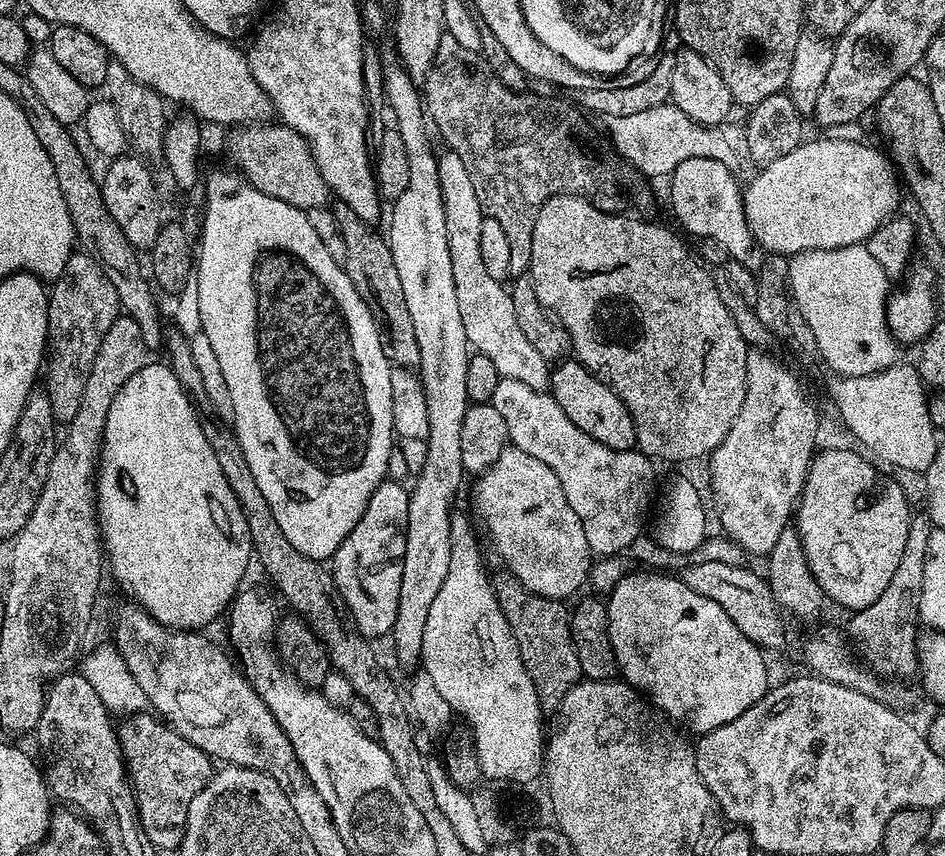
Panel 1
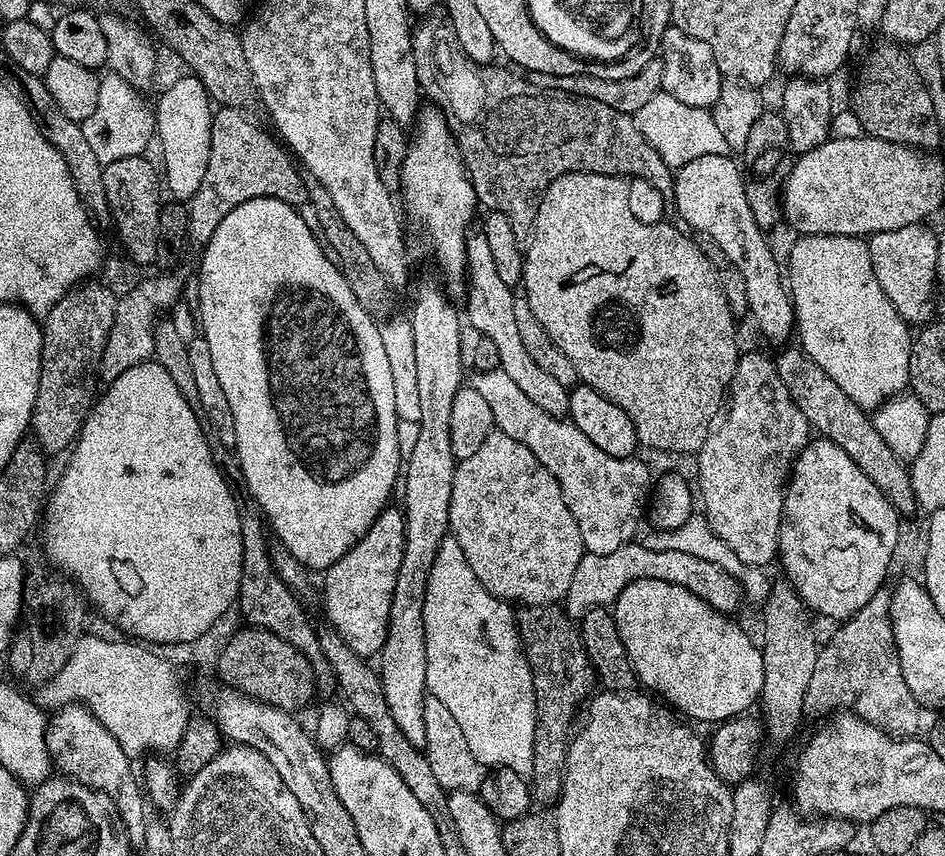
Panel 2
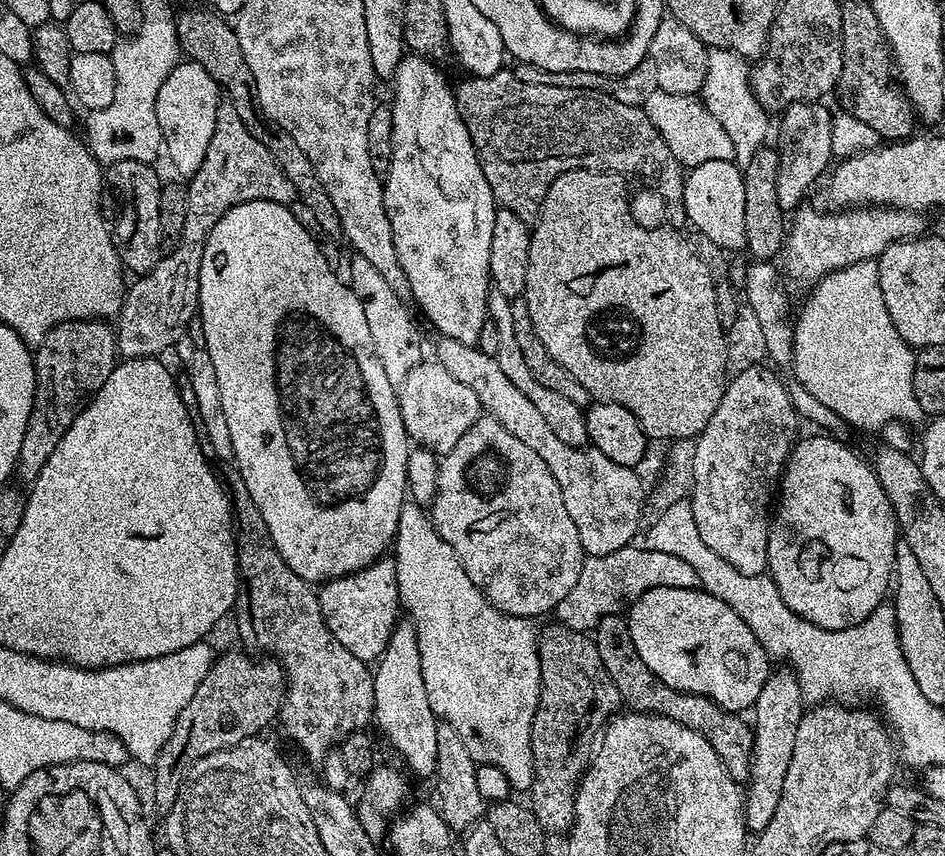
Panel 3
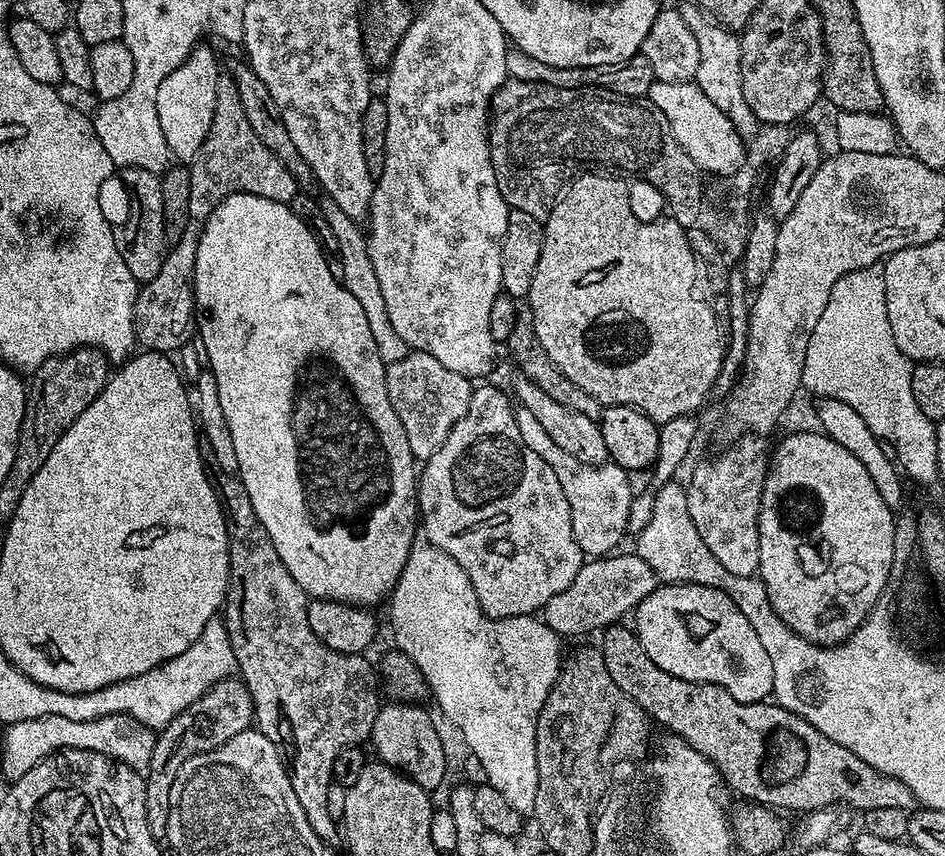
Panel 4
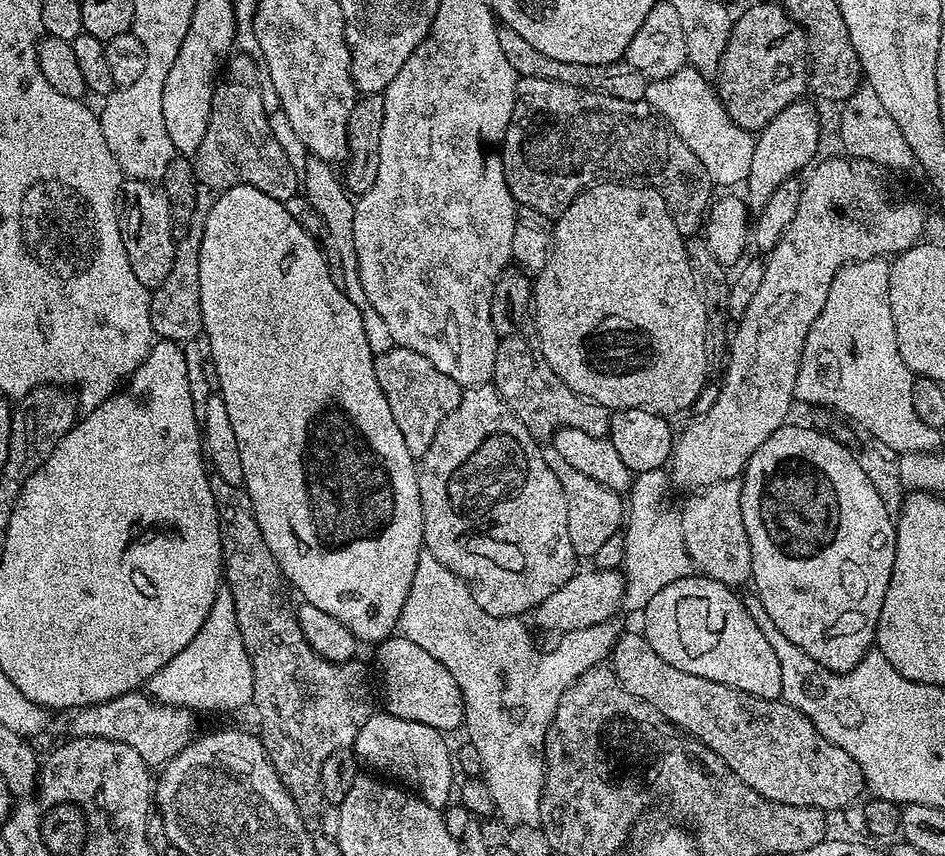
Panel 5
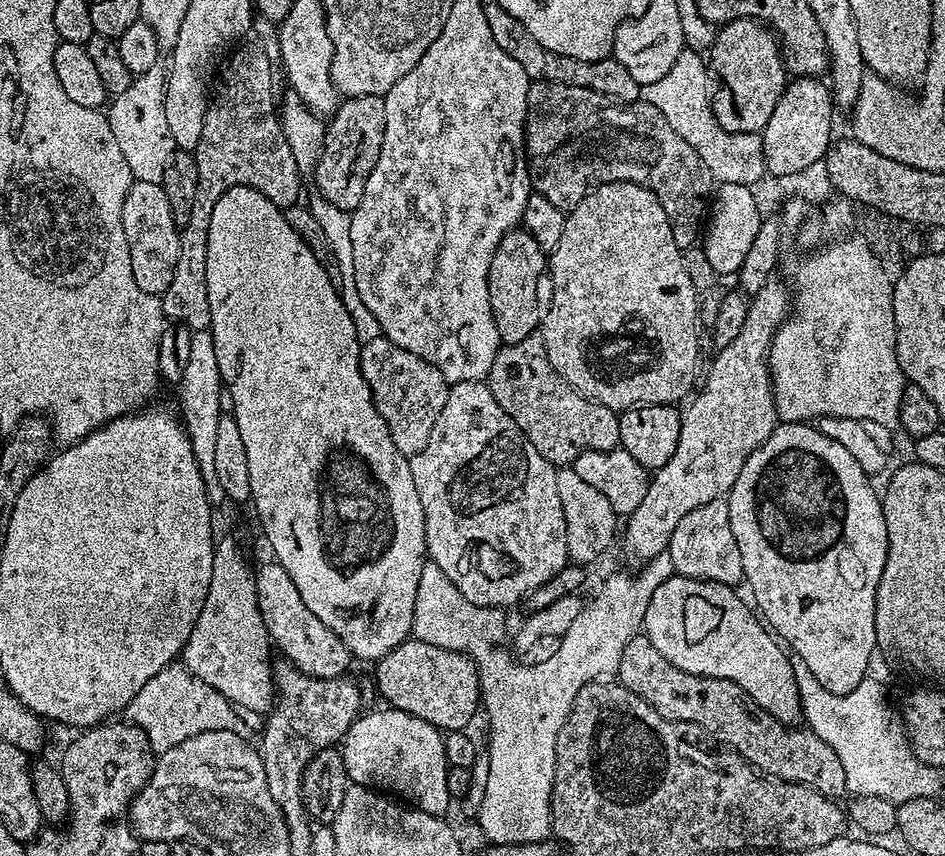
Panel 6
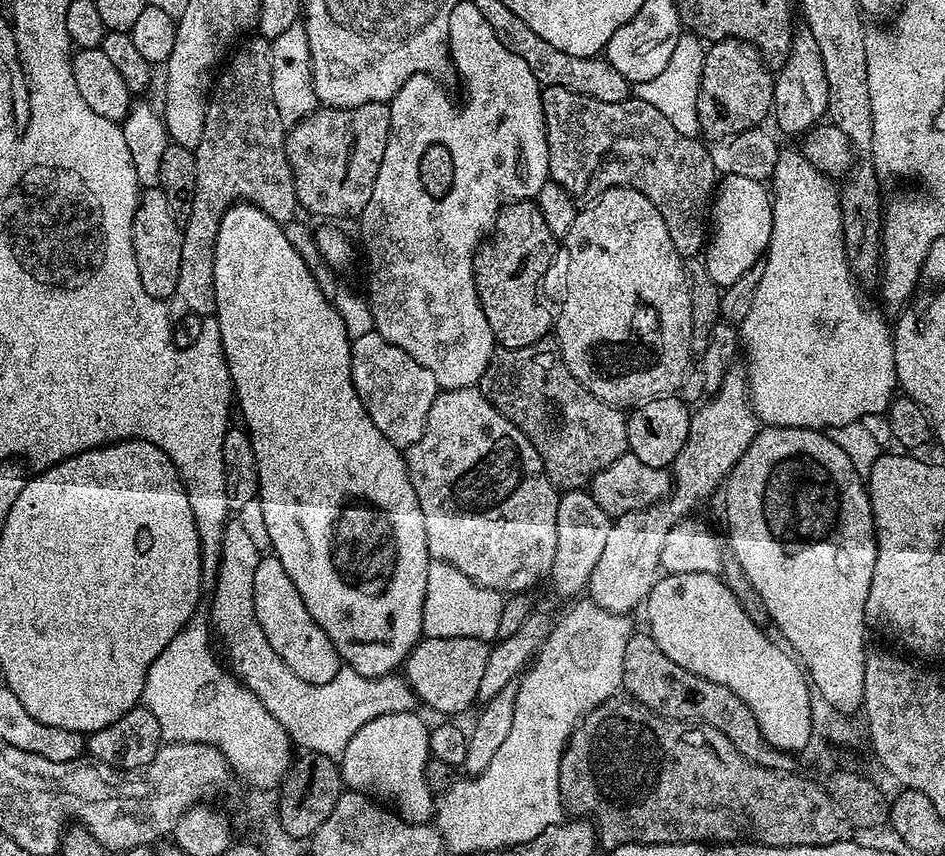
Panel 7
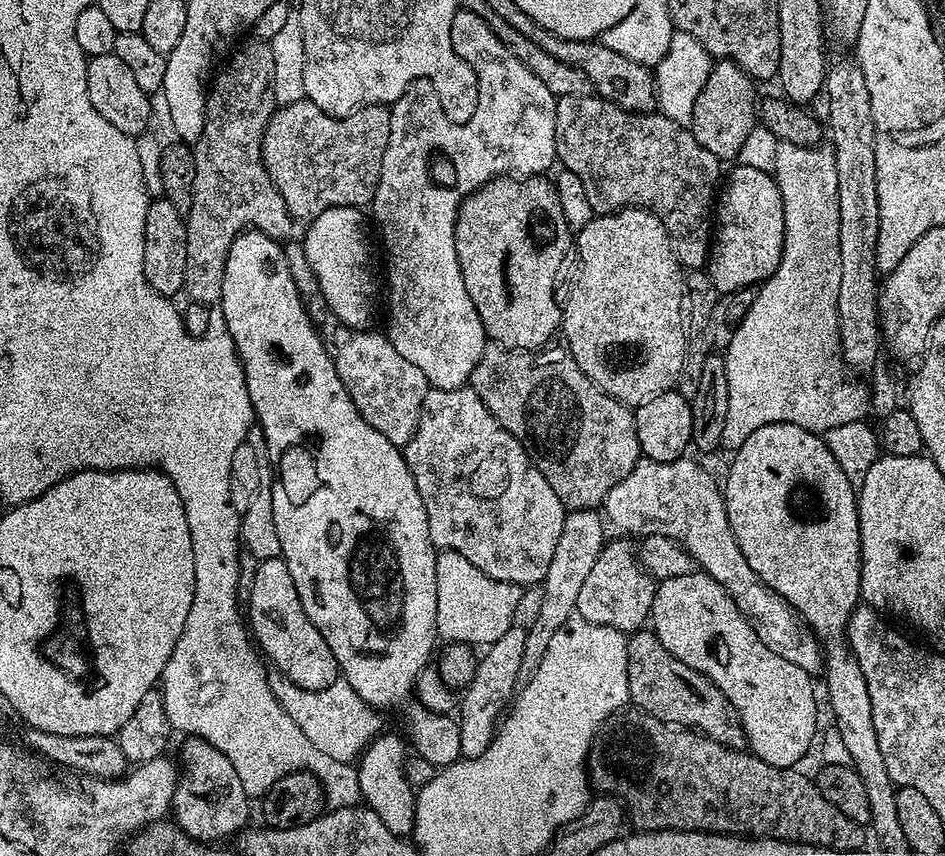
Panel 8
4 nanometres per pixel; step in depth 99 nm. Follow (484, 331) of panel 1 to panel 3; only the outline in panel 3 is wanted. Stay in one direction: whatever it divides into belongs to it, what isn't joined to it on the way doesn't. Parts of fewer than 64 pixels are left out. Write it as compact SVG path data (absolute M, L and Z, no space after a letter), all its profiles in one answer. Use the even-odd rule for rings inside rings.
M495 290L489 291L488 320L495 323L498 339L502 342L499 344L498 354L495 356L498 366L502 366L502 374L506 374L506 378L510 378L510 382L514 382L514 386L518 386L518 390L522 390L523 394L530 398L532 405L541 412L542 418L546 418L550 430L554 430L558 439L566 442L566 446L585 447L588 444L585 409L574 406L574 402L570 402L570 398L562 398L562 394L557 394L554 390L542 386L542 382L538 382L538 378L534 378L534 374L530 374L530 366L526 366L526 358L522 354L521 348L518 347L518 338L514 338L512 301L506 298L506 294Z

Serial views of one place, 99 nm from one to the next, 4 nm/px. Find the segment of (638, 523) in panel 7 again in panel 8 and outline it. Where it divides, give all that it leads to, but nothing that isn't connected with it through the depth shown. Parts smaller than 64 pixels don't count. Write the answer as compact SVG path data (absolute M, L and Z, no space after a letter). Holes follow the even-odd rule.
M609 539L598 554L598 562L590 566L590 574L586 574L586 582L582 582L582 590L578 590L575 615L586 622L631 634L643 629L651 617L656 585L657 581L640 567L633 545L631 548L624 540Z

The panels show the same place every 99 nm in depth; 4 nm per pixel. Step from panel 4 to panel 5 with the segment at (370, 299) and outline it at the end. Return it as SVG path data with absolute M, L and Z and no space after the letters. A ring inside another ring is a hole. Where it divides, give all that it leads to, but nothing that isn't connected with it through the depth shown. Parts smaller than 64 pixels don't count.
M309 155L307 159L308 165L302 168L302 196L304 192L309 206L316 211L317 218L324 223L324 228L328 231L328 240L332 243L337 258L340 259L340 272L344 275L342 287L350 298L350 302L354 302L354 306L358 306L358 314L362 314L362 326L366 330L366 342L370 342L372 355L378 357L384 352L389 352L394 345L386 322L382 322L382 318L378 318L378 310L374 310L374 306L370 306L370 298L366 298L366 290L362 290L362 282L358 274L358 258L354 254L354 210L356 205L333 165L327 164L314 155Z

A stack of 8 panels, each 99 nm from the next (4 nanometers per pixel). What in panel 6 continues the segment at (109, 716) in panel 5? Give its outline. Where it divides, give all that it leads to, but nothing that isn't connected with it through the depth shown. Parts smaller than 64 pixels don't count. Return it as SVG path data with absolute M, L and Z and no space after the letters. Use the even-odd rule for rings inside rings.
M176 662L154 674L154 678L150 678L146 686L142 686L138 694L134 694L126 709L127 719L144 731L146 738L152 743L153 753L156 754L186 742L186 738L194 738L194 734L206 734L210 730L233 730L237 727L236 715L238 715L237 709L222 694L218 694L214 686L206 686L206 682L202 682Z

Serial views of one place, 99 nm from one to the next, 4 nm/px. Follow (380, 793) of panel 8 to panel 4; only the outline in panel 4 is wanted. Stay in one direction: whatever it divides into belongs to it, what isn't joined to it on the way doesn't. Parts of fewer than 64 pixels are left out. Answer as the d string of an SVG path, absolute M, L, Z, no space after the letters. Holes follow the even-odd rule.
M385 703L378 718L374 718L376 729L372 731L370 744L376 747L380 755L377 756L379 763L389 764L403 776L409 776L418 786L433 790L443 782L448 772L448 760L444 757L444 744L440 741L439 730L420 707L419 703Z

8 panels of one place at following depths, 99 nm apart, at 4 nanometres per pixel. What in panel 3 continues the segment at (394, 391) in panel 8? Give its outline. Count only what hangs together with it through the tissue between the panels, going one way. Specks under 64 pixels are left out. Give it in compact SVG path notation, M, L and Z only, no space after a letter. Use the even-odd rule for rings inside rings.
M422 362L414 366L414 370L406 374L406 382L398 385L398 399L409 441L437 454L454 450L457 442L482 415L478 394L435 362Z

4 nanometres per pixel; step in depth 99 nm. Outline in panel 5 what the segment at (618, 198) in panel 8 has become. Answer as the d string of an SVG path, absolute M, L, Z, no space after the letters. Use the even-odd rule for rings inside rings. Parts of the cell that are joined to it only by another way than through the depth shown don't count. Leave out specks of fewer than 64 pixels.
M521 76L517 79L516 101L514 102L514 110L508 123L508 129L502 141L500 161L506 174L506 186L510 190L510 194L515 198L517 205L521 208L538 210L538 214L549 218L561 216L570 206L570 202L574 202L574 198L579 192L583 192L585 188L601 178L631 178L633 181L643 182L647 187L653 188L658 194L662 194L666 206L674 218L674 226L678 226L678 230L684 237L692 238L703 229L709 207L714 199L714 193L712 193L714 185L706 174L706 166L702 166L702 162L698 162L694 150L690 150L690 146L686 146L686 142L682 142L682 138L678 138L678 134L674 134L674 130L668 125L666 118L662 118L662 114L658 114L658 110L654 110L654 106L650 106L647 100L626 102L622 98L614 98L606 94L582 90L578 86L570 86L569 84L554 82L546 78L526 78Z

